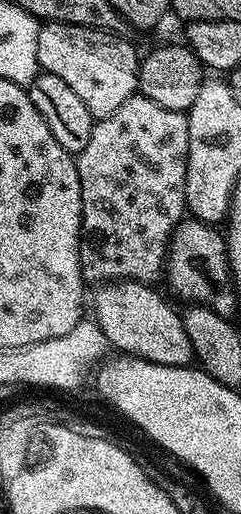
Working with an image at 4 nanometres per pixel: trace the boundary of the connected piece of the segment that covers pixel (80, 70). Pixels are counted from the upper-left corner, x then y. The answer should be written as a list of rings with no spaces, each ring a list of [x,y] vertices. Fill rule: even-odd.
[[[43,22],[39,29],[37,54],[42,71],[60,77],[72,88],[76,97],[84,101],[84,109],[95,120],[108,117],[108,113],[128,101],[138,91],[138,64],[140,51],[133,47],[129,38],[111,34],[80,24]]]

